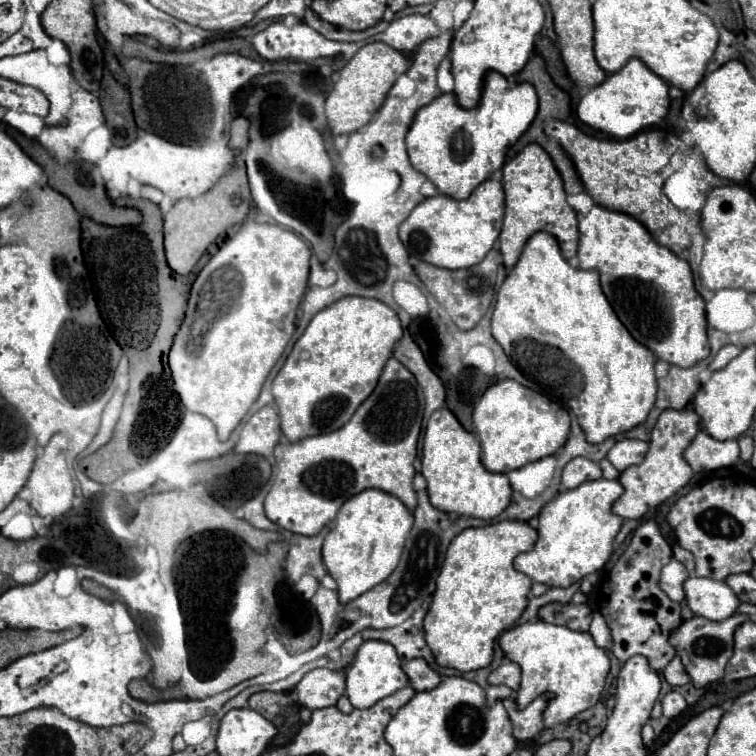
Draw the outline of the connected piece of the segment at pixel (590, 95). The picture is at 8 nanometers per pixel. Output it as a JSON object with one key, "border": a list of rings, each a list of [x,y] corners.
{"border":[[[631,58],[619,72],[611,74],[603,84],[591,88],[577,106],[581,122],[615,138],[629,138],[643,128],[661,122],[669,110],[669,84],[651,72],[639,58]]]}

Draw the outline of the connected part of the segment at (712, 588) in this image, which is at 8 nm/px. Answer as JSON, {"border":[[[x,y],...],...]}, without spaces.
{"border":[[[691,576],[685,580],[683,588],[689,610],[695,616],[703,616],[713,622],[729,618],[739,606],[739,598],[725,582]]]}

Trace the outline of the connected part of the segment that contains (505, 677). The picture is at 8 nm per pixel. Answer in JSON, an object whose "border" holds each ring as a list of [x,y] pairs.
{"border":[[[505,660],[497,670],[493,670],[489,674],[489,684],[495,684],[495,686],[505,684],[511,690],[519,688],[519,680],[521,680],[521,670],[511,660]]]}

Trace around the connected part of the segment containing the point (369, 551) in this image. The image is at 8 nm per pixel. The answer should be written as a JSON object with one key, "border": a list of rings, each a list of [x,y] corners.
{"border":[[[377,488],[363,490],[341,506],[323,544],[323,564],[337,582],[341,604],[347,604],[389,578],[399,564],[413,520],[413,512],[399,498]]]}

